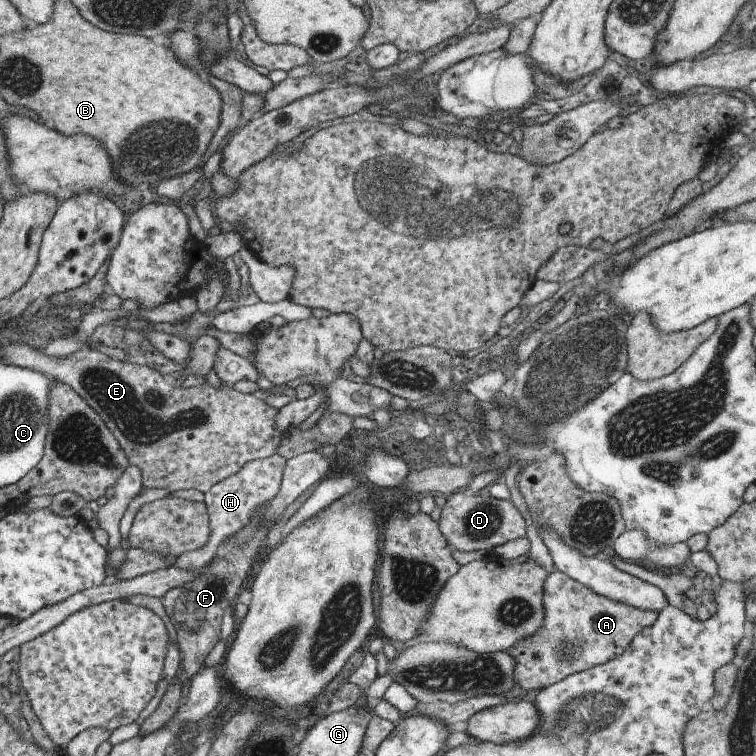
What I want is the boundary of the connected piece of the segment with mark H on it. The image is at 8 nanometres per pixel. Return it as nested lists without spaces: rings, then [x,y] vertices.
[[[274,453],[263,459],[254,459],[247,462],[242,468],[228,478],[219,480],[210,490],[204,493],[204,502],[208,508],[209,530],[208,542],[202,550],[184,553],[179,556],[174,567],[180,570],[200,570],[204,565],[216,556],[220,544],[228,538],[232,538],[238,530],[242,530],[250,518],[278,494],[284,476],[287,460]]]

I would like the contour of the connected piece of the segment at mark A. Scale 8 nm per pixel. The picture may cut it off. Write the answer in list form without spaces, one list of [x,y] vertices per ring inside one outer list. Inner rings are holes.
[[[556,570],[544,582],[542,606],[542,628],[507,651],[516,662],[512,680],[516,682],[516,687],[526,690],[529,697],[570,678],[570,675],[582,674],[582,671],[618,658],[630,646],[632,638],[640,630],[652,626],[659,615],[656,610],[639,609],[610,600]]]

